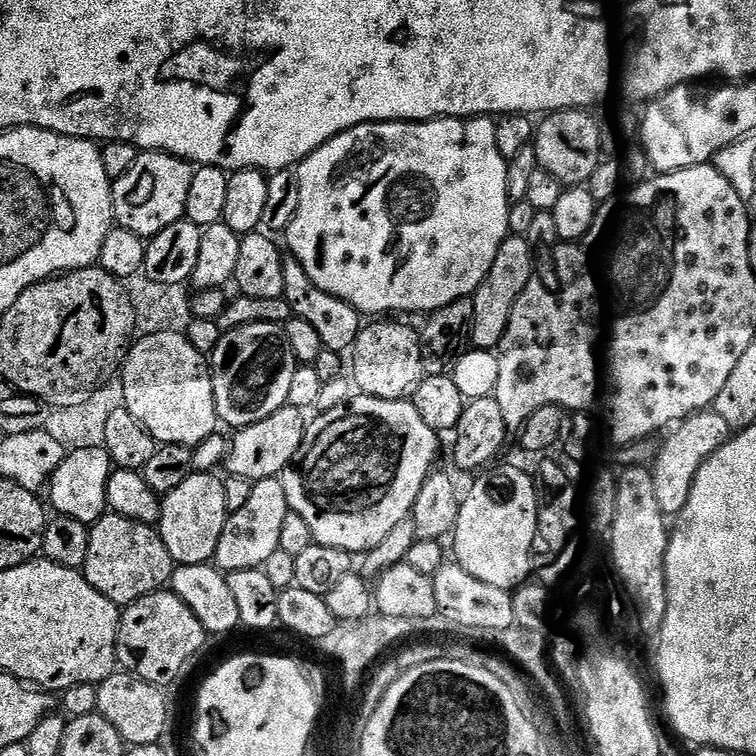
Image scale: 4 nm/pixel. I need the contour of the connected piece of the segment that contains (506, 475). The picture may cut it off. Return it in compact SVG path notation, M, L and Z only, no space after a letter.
M504 464L501 468L489 467L475 477L472 489L464 492L460 502L460 513L457 516L455 531L450 536L452 548L456 551L455 563L462 565L467 572L474 574L478 582L486 582L486 586L498 586L498 590L513 590L529 583L534 572L534 553L532 543L538 530L538 510L536 503L536 481L520 468L512 464Z

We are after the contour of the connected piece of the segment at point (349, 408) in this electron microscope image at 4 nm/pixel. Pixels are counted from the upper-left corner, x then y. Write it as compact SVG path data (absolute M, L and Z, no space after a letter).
M363 394L353 395L342 406L334 406L334 410L326 410L319 413L315 418L317 420L313 424L311 421L305 427L302 446L296 457L292 459L291 465L285 468L282 473L288 504L291 511L302 516L303 521L312 531L312 539L315 543L337 548L343 552L367 554L374 546L378 546L378 542L382 542L382 538L386 538L386 534L390 534L390 530L394 530L394 526L398 526L398 522L411 517L412 507L415 504L415 499L418 498L419 491L422 490L423 483L437 467L436 459L440 456L439 440L441 440L439 433L436 433L429 426L426 426L426 423L422 422L421 415L413 408L412 400L383 400L382 398L374 398Z

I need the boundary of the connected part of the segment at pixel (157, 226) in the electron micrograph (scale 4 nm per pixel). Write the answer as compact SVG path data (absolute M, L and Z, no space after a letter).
M141 151L134 166L113 183L112 214L115 223L134 234L151 238L166 230L166 226L185 219L186 194L190 194L193 171L193 165L176 156Z

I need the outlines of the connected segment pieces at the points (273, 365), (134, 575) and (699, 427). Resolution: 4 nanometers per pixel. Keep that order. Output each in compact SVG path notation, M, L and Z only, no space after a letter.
M251 324L223 333L210 357L219 423L239 430L254 422L262 422L262 418L270 418L274 410L287 405L297 367L296 355L290 350L281 325Z
M106 514L90 528L90 550L86 550L83 574L110 602L127 606L161 591L171 581L174 562L166 542L151 524L143 524L125 516Z
M715 410L694 413L676 430L677 432L661 446L660 450L658 448L650 468L654 478L654 490L658 493L658 504L662 506L664 515L668 518L679 517L690 498L698 470L702 470L704 463L734 435L734 429L728 425L726 418L722 418L722 414L718 414Z

